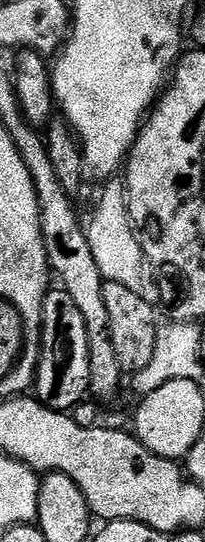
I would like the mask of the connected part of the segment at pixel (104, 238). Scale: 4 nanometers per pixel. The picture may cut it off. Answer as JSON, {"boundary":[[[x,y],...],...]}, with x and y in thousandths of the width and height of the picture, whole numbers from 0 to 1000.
{"boundary":[[[532,330],[507,336],[512,351],[493,356],[493,365],[473,371],[473,387],[454,393],[454,402],[424,408],[424,428],[444,448],[444,470],[463,470],[463,485],[483,489],[483,500],[517,518],[600,522],[600,530],[639,530],[683,535],[688,509],[712,509],[717,491],[707,470],[688,465],[688,448],[649,411],[629,406],[629,373],[610,367],[610,338],[590,330]]]}

